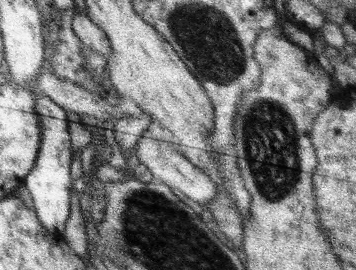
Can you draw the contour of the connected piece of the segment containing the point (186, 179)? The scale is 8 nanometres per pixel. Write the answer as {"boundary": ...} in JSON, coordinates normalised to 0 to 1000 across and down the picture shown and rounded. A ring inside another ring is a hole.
{"boundary":[[[416,470],[388,515],[382,541],[382,578],[390,585],[393,607],[416,619],[435,670],[458,674],[475,693],[497,696],[514,711],[528,733],[539,737],[562,759],[579,759],[590,741],[601,741],[612,685],[604,670],[556,619],[545,615],[522,581],[500,570],[497,559],[478,544],[475,526],[435,511],[421,511],[421,474]]]}

